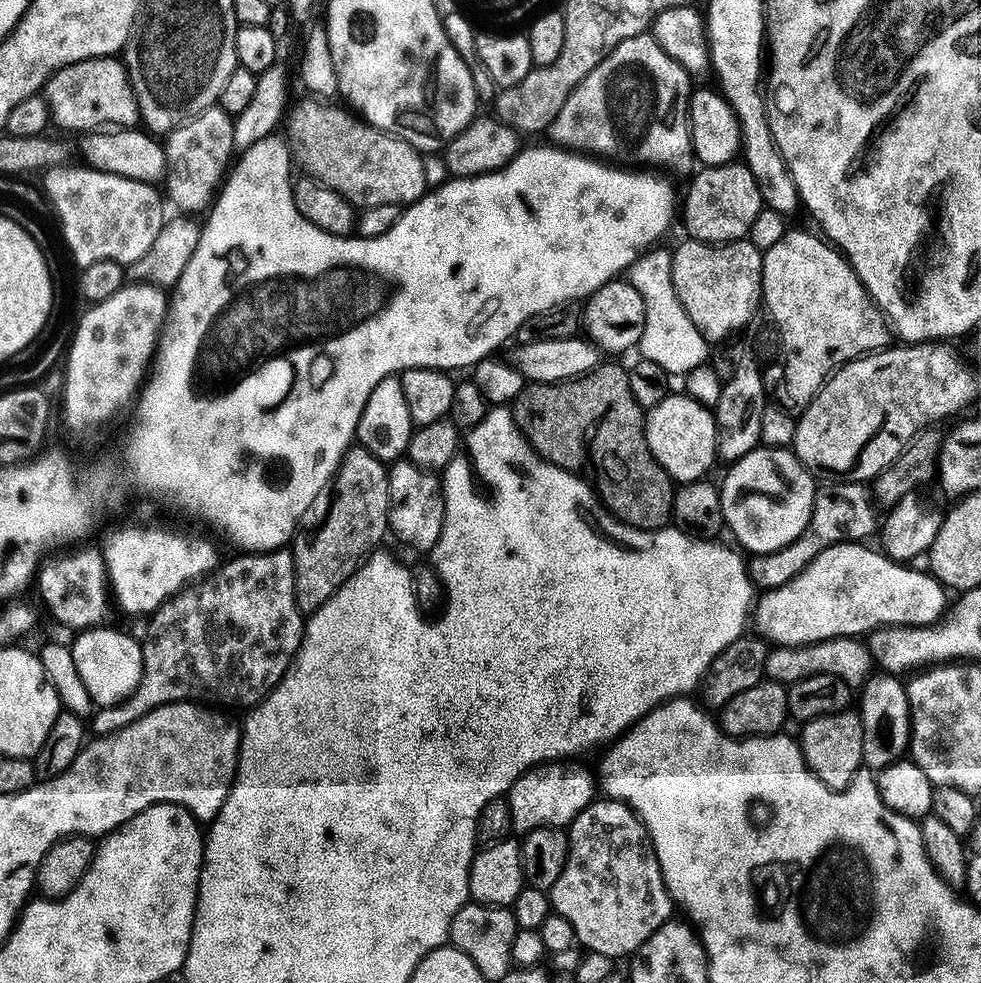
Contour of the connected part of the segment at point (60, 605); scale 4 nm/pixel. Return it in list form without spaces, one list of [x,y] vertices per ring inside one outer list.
[[[76,546],[73,552],[61,556],[49,555],[40,565],[38,585],[40,596],[48,607],[48,612],[64,628],[73,628],[79,634],[90,628],[99,628],[105,623],[110,608],[110,585],[108,567],[103,551],[99,547]]]

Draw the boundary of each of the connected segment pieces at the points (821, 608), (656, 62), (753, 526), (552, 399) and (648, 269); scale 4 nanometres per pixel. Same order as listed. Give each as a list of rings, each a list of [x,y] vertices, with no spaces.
[[[839,544],[838,546],[834,546],[830,550],[826,550],[817,560],[813,562],[812,565],[809,566],[809,568],[806,569],[805,572],[803,572],[798,578],[794,578],[791,582],[789,582],[786,586],[782,586],[781,588],[775,589],[775,590],[768,590],[763,593],[759,597],[758,603],[755,605],[754,608],[754,628],[757,628],[758,636],[761,640],[767,641],[769,645],[772,646],[779,646],[782,648],[802,648],[805,644],[821,644],[823,640],[838,640],[841,638],[864,638],[867,637],[869,634],[880,631],[881,628],[928,628],[931,626],[931,624],[939,624],[941,620],[944,619],[946,613],[949,611],[950,608],[950,600],[948,604],[948,597],[949,593],[946,591],[943,584],[938,581],[935,576],[929,574],[927,571],[923,572],[915,572],[915,567],[912,566],[905,566],[903,564],[898,564],[894,560],[888,559],[887,556],[884,555],[883,551],[877,550],[876,552],[872,548],[868,548],[872,546],[865,546],[864,544]]]
[[[651,35],[622,42],[622,46],[611,52],[598,70],[594,70],[578,90],[574,90],[570,102],[562,106],[562,114],[558,114],[550,129],[551,143],[569,152],[619,162],[624,166],[647,166],[652,170],[673,168],[676,172],[684,172],[694,164],[692,123],[688,121],[688,103],[692,101],[693,91],[693,77],[685,68],[678,66],[678,62],[674,62],[674,58],[670,58],[670,54],[666,54]]]
[[[761,446],[755,448],[750,454],[746,454],[746,458],[742,458],[727,470],[728,477],[725,478],[724,484],[719,485],[724,522],[727,531],[729,533],[732,531],[733,538],[741,544],[739,547],[745,553],[752,556],[774,554],[793,544],[804,533],[806,526],[812,521],[818,484],[815,484],[817,481],[813,473],[809,472],[803,462],[796,457],[795,451]]]
[[[601,366],[595,372],[569,384],[528,384],[514,405],[516,425],[535,448],[541,460],[573,472],[594,485],[603,505],[624,524],[641,528],[643,532],[659,532],[674,520],[677,485],[659,463],[648,445],[645,409],[638,406],[634,390],[630,390],[628,368]]]
[[[653,250],[642,256],[628,272],[628,282],[635,286],[646,302],[646,330],[638,349],[641,359],[655,362],[668,375],[682,378],[694,369],[703,367],[710,358],[710,342],[691,321],[682,306],[673,282],[673,260],[669,251]]]

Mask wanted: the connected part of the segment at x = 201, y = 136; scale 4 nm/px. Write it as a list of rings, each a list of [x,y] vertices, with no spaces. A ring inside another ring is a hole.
[[[211,108],[196,120],[183,124],[166,138],[168,149],[168,174],[166,177],[167,199],[180,212],[204,212],[211,209],[237,153],[235,146],[235,124],[223,108]],[[229,163],[229,166],[228,166]]]

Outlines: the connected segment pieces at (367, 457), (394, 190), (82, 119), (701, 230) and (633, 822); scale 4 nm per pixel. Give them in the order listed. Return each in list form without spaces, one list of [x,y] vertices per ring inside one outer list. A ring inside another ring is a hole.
[[[359,446],[349,448],[344,456],[343,462],[340,464],[340,471],[336,474],[334,481],[334,489],[336,488],[336,493],[332,496],[332,509],[329,510],[328,517],[324,520],[324,525],[313,534],[312,541],[310,541],[309,544],[304,540],[297,539],[295,543],[291,545],[290,551],[294,558],[294,574],[296,575],[294,578],[296,597],[298,598],[298,606],[300,607],[301,612],[304,613],[305,617],[311,618],[311,616],[318,610],[322,610],[322,606],[326,606],[326,602],[330,602],[330,598],[334,598],[334,594],[338,594],[338,590],[342,590],[342,586],[346,586],[346,582],[357,570],[359,570],[361,566],[365,564],[368,557],[383,545],[380,543],[383,542],[384,535],[386,537],[389,535],[390,529],[388,526],[388,519],[390,518],[390,478],[388,477],[388,473],[389,469],[378,458],[374,458],[374,454],[370,454],[364,448]]]
[[[307,98],[300,105],[297,106],[292,118],[289,117],[292,126],[292,136],[290,135],[290,143],[294,153],[294,160],[297,165],[304,164],[304,168],[309,177],[317,180],[320,184],[325,184],[330,190],[334,190],[338,194],[342,194],[342,198],[346,198],[349,204],[355,206],[357,209],[363,210],[365,208],[373,208],[374,206],[411,206],[423,200],[426,193],[429,191],[428,185],[428,168],[424,165],[425,157],[416,151],[414,146],[407,144],[405,140],[400,140],[397,136],[392,136],[388,132],[378,130],[374,125],[369,124],[367,120],[361,118],[359,115],[353,114],[351,111],[343,112],[340,108],[332,108],[331,103],[321,102],[315,98]]]
[[[116,58],[83,60],[63,68],[48,81],[46,89],[52,124],[64,132],[91,134],[108,129],[132,130],[141,123],[140,107],[128,77],[128,69]]]
[[[737,162],[718,166],[717,168],[701,167],[700,173],[692,180],[688,198],[682,204],[682,224],[688,227],[688,236],[699,240],[701,244],[727,246],[738,244],[749,239],[752,227],[766,212],[764,195],[754,174],[747,163]]]
[[[600,798],[582,814],[578,814],[576,821],[567,829],[567,834],[568,861],[566,862],[566,870],[562,870],[562,878],[558,878],[558,882],[550,889],[550,899],[555,915],[566,918],[566,922],[570,922],[570,926],[574,926],[574,934],[576,935],[577,941],[579,941],[589,953],[597,952],[603,956],[611,956],[613,958],[619,958],[619,956],[631,958],[635,956],[636,951],[638,951],[663,924],[669,923],[669,921],[673,919],[672,912],[674,913],[672,896],[668,893],[668,887],[664,881],[664,875],[662,874],[662,866],[658,862],[656,851],[652,845],[652,839],[648,836],[646,826],[637,818],[633,808],[629,808],[628,805],[618,802],[617,800]]]

